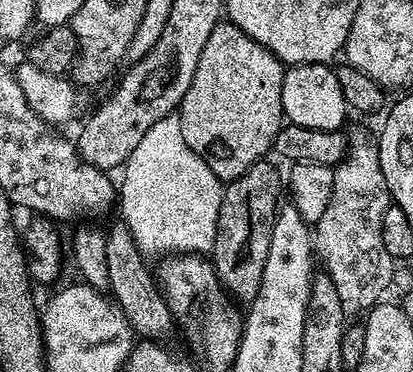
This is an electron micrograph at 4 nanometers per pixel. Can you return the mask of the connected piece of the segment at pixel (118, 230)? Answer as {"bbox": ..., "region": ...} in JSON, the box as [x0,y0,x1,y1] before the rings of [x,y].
{"bbox":[105,223,176,343],"region":[[[117,223],[111,230],[106,230],[105,236],[105,261],[109,267],[110,294],[122,309],[123,316],[131,324],[132,330],[140,338],[150,339],[156,343],[162,342],[162,337],[170,329],[176,328],[175,318],[171,316],[167,300],[163,297],[152,270],[151,273],[147,270],[147,261],[135,245],[134,235],[125,224]]]}

